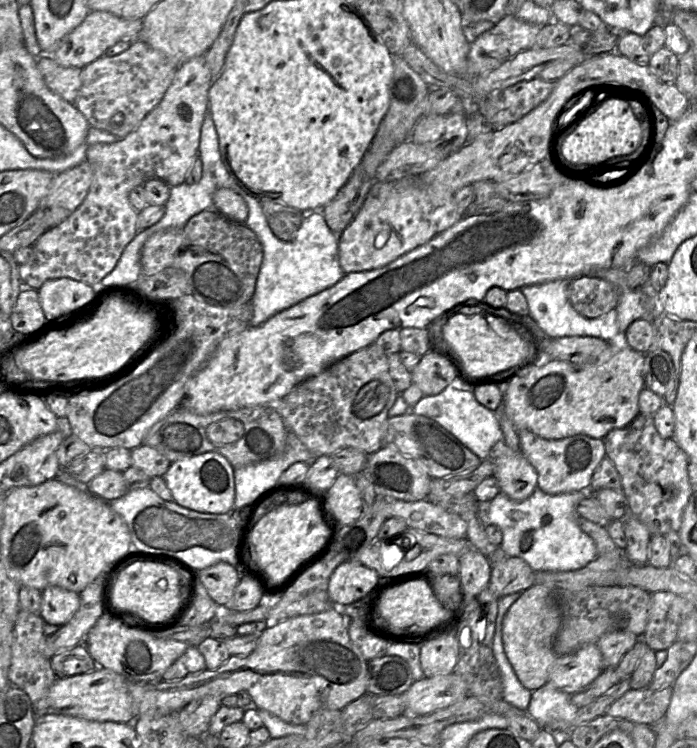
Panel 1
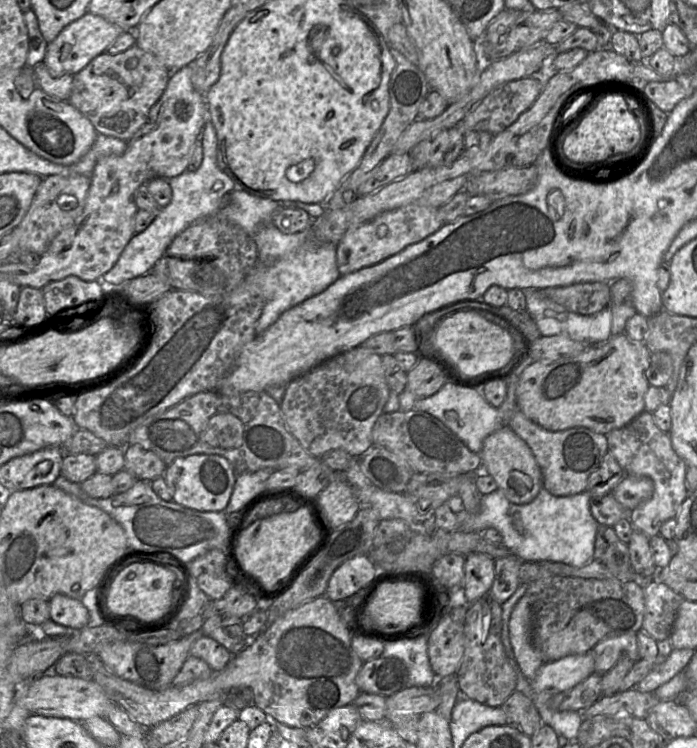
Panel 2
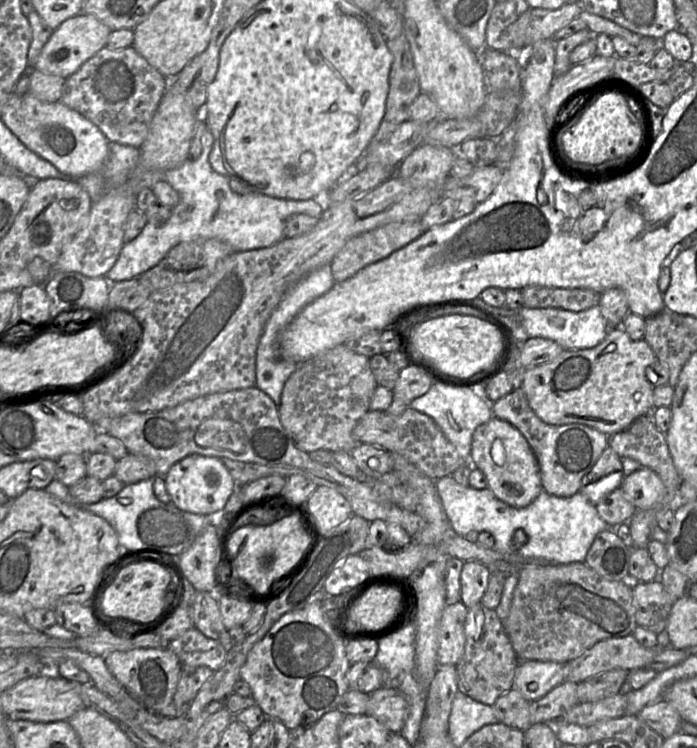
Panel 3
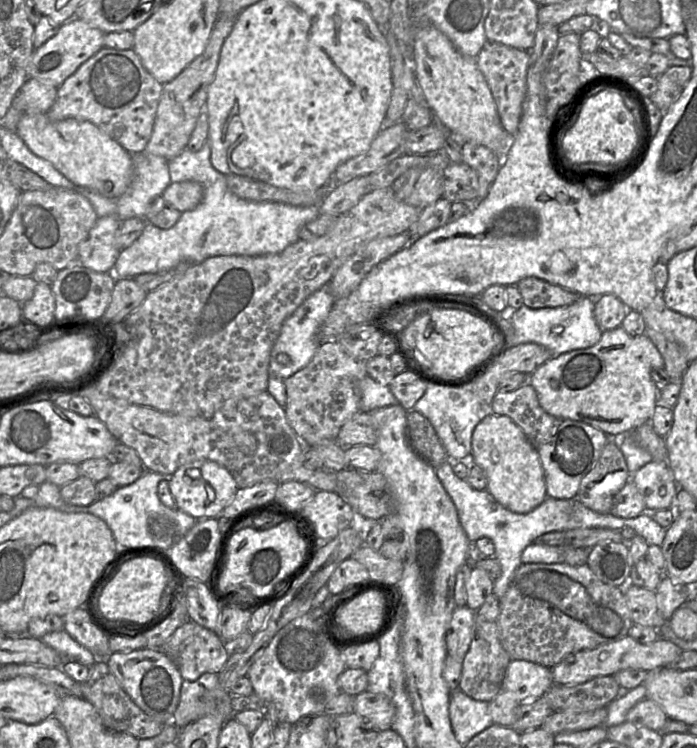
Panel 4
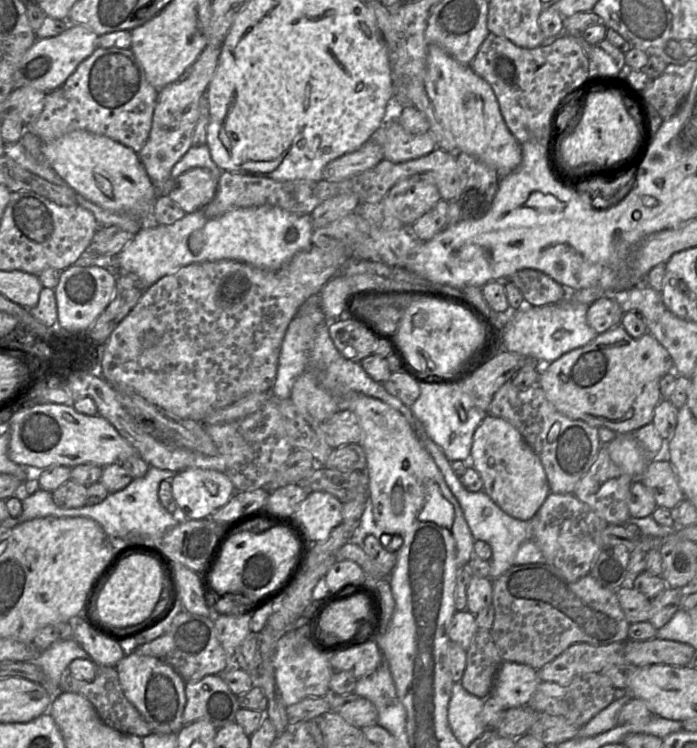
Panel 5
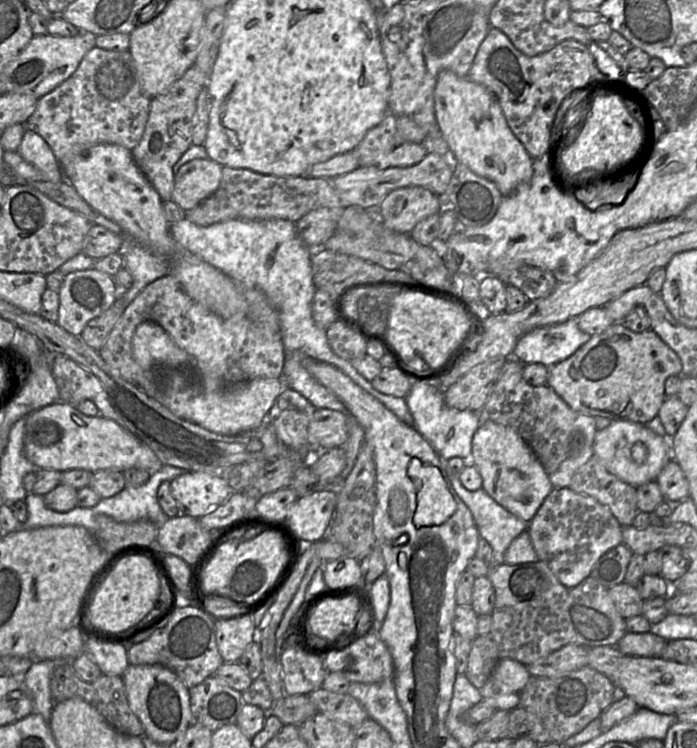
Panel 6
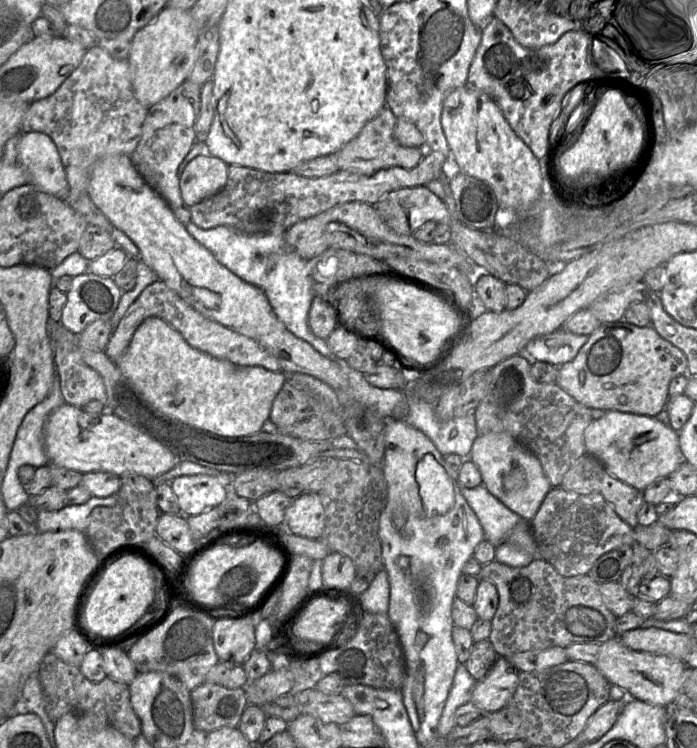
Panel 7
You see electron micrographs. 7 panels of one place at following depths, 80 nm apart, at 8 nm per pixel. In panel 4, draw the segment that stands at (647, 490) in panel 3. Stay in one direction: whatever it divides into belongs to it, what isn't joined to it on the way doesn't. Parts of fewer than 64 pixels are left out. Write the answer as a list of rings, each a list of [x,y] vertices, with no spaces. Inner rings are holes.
[[[652,460],[632,474],[630,480],[642,495],[646,512],[673,507],[679,485],[668,462]]]

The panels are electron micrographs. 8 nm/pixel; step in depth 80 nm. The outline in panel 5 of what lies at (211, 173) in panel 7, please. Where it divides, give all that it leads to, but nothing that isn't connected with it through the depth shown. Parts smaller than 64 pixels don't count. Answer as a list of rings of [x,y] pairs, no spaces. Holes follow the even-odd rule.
[[[195,167],[185,171],[173,180],[173,188],[168,193],[168,197],[186,213],[193,213],[202,210],[214,198],[217,188],[218,181],[208,169]]]

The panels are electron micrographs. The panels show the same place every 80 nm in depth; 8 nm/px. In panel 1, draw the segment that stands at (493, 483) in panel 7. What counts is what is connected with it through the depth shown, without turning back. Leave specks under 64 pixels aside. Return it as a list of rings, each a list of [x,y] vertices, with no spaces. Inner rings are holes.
[[[501,440],[493,446],[487,459],[494,463],[493,476],[502,493],[515,501],[525,500],[532,495],[538,485],[538,474],[521,451],[513,451]]]

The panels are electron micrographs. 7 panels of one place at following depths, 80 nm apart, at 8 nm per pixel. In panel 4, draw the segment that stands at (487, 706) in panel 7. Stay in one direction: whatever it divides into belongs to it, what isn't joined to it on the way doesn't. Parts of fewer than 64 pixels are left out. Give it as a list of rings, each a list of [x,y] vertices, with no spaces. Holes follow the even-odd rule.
[[[511,660],[503,680],[503,690],[510,691],[520,703],[542,697],[554,684],[551,669],[526,660]]]

